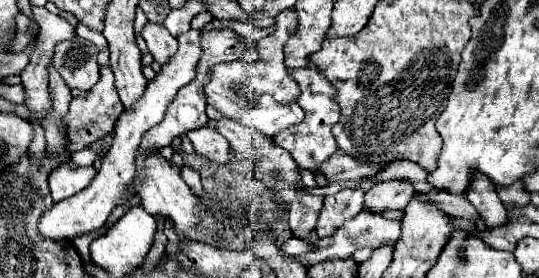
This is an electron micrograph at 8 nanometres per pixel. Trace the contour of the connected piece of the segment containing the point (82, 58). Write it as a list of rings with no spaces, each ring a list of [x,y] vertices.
[[[74,37],[56,45],[52,65],[70,89],[90,91],[100,79],[96,55],[96,45],[82,37]]]

